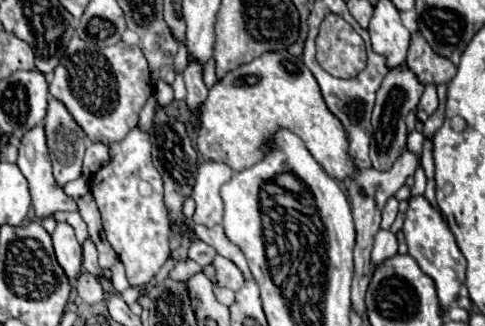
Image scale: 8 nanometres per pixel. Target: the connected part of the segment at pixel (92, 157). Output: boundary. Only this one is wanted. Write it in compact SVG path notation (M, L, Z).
M91 143L85 151L85 159L83 159L83 175L91 177L95 175L95 171L99 171L99 167L103 167L105 163L109 163L109 145L103 143Z

